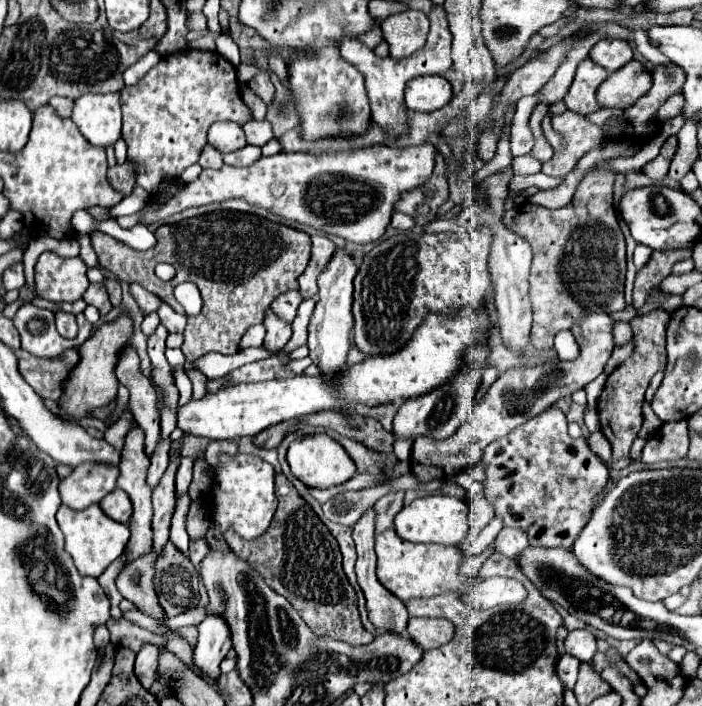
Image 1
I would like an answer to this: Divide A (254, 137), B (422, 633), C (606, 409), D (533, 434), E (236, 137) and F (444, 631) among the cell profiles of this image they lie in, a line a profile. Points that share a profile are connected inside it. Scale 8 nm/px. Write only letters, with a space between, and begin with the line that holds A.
A
B F
C
D
E

